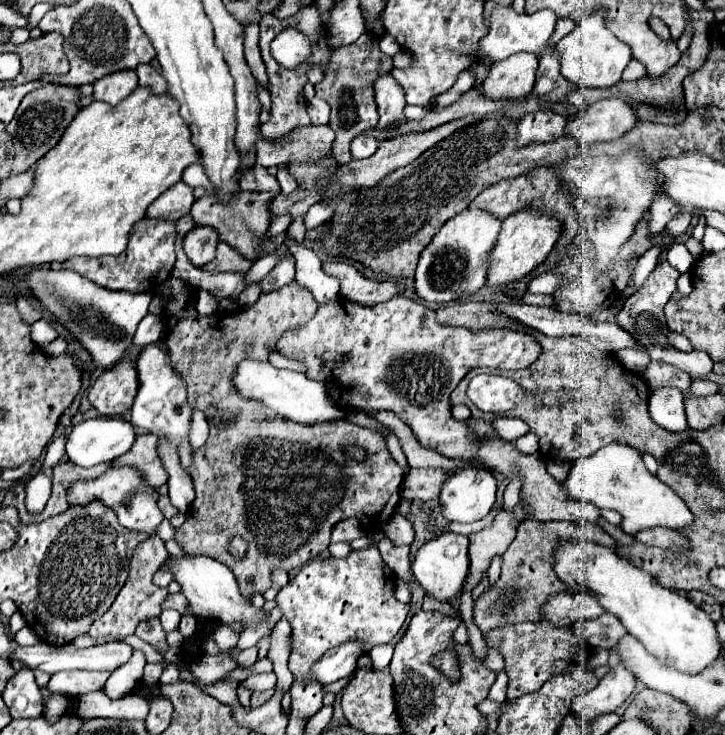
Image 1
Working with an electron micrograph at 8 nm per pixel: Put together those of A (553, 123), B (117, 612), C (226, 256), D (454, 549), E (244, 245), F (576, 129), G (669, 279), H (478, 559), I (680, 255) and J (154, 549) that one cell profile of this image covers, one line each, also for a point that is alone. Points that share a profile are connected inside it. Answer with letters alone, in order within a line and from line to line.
A
B J
C
D
E
F
G
H
I

